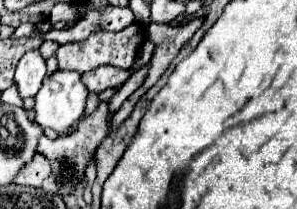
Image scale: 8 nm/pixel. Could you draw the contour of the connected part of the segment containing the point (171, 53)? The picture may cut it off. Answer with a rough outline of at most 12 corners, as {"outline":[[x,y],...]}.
{"outline":[[197,17],[183,27],[151,23],[147,37],[155,43],[143,85],[111,117],[125,121],[141,95],[151,89],[179,49],[203,25]]}

